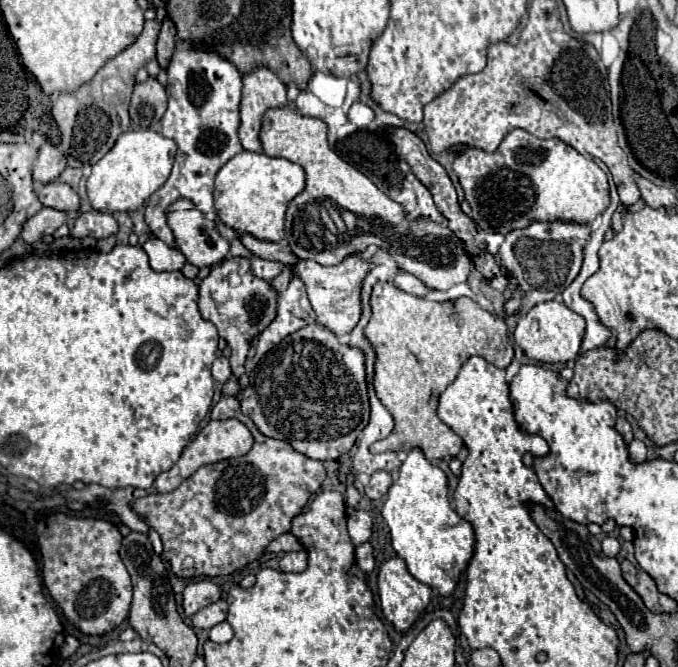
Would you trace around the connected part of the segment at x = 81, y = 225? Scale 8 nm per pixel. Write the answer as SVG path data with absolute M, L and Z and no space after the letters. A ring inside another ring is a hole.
M88 211L80 213L74 229L70 231L70 237L74 239L84 239L84 237L94 237L94 239L104 239L118 233L118 223L110 213L100 213L100 211Z

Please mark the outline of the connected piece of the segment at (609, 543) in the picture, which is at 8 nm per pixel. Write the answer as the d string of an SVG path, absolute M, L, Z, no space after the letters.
M606 537L606 539L602 539L602 553L604 553L606 557L616 557L618 549L620 549L620 543L618 543L616 537Z

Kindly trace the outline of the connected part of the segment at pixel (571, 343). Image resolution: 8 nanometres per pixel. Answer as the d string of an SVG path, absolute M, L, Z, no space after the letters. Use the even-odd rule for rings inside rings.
M546 301L534 305L526 315L518 319L516 331L513 333L514 341L522 347L522 351L540 363L568 363L576 359L580 351L580 343L584 337L584 317L576 315L564 303Z

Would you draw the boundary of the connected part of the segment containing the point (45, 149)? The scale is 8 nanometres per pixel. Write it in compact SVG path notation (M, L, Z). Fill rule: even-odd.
M44 143L38 151L38 159L34 163L34 179L40 183L50 183L60 177L66 167L64 153L58 151L56 145Z

